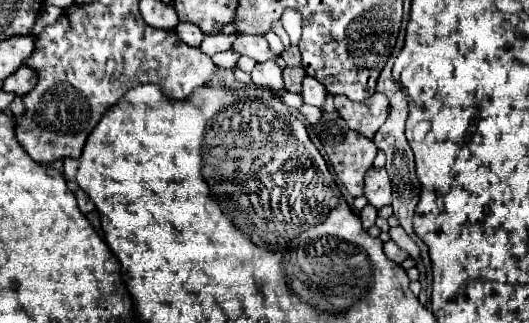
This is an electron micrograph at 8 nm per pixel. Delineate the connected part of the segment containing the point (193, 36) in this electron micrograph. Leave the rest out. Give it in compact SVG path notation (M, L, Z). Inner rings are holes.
M178 22L178 26L174 28L176 34L180 36L180 40L188 46L200 46L200 42L204 40L204 34L198 30L198 26L190 24L190 22Z

